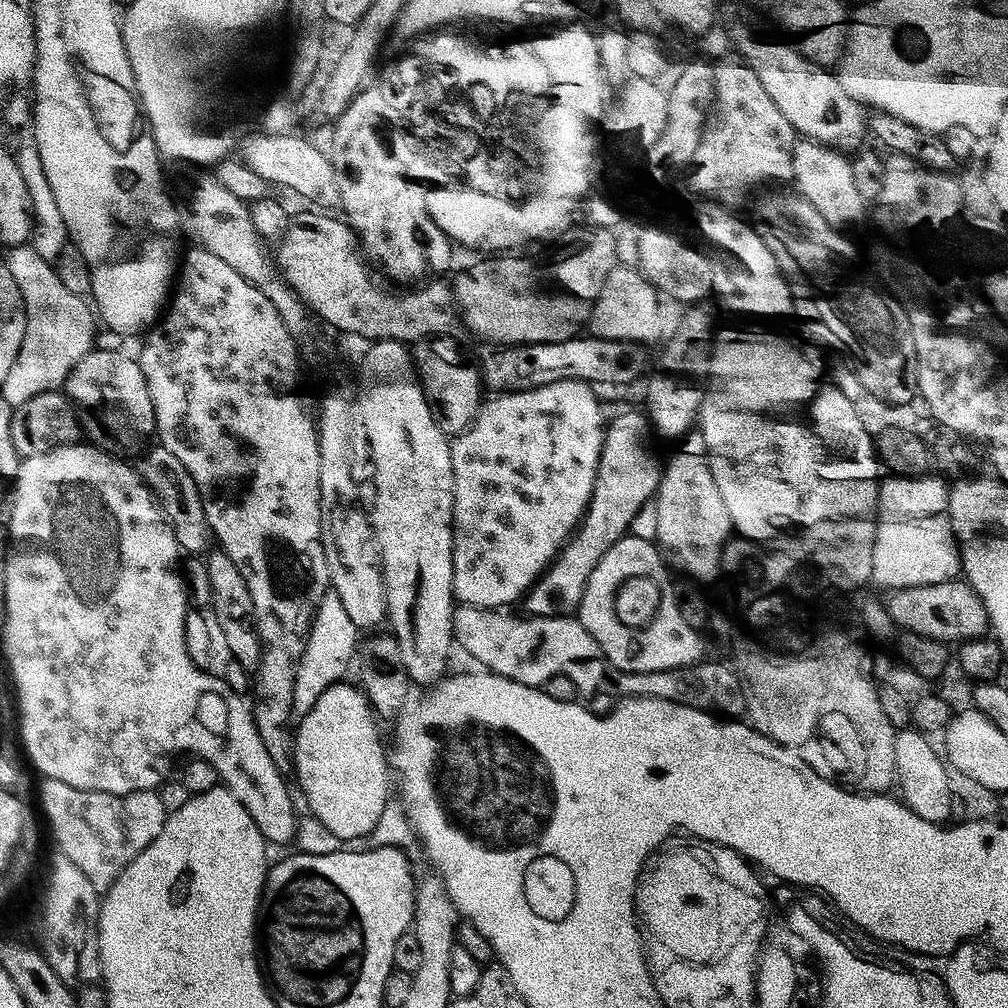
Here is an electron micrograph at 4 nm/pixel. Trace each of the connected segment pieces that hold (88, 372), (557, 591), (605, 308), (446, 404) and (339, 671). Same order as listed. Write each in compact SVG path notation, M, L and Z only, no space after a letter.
M99 350L87 352L68 373L66 395L78 409L83 435L95 447L109 454L120 454L120 451L132 452L140 447L143 449L144 439L148 435L150 437L153 435L156 426L154 406L150 402L150 390L146 386L146 378L140 369L139 359L132 357L131 360L120 352L99 352Z
M628 410L607 423L603 449L591 501L580 527L561 549L560 555L549 565L547 572L537 580L523 597L523 611L530 616L570 616L579 609L589 578L602 555L614 542L627 535L638 510L644 508L659 491L663 476L658 462L649 417L643 412Z
M617 264L606 278L602 294L596 299L589 316L589 331L600 338L614 341L649 344L659 338L662 330L662 312L657 289L639 269Z
M420 342L414 348L414 367L429 404L432 405L435 415L446 425L447 431L459 434L472 423L480 410L482 397L481 369L476 364L467 364L466 361L451 360L440 353L436 342Z
M329 587L318 606L316 619L308 631L308 643L304 645L304 653L294 674L293 717L310 714L314 702L318 702L318 698L322 698L322 694L326 694L330 686L341 683L347 677L344 675L348 672L348 663L356 652L356 636L358 629L350 620L346 606L342 606L342 598L338 598L338 592Z

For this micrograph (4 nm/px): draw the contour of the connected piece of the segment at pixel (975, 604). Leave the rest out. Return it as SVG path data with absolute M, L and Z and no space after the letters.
M960 578L937 584L893 588L887 596L884 600L885 608L899 629L922 634L936 641L961 644L966 640L981 639L990 626L985 604L976 591Z

